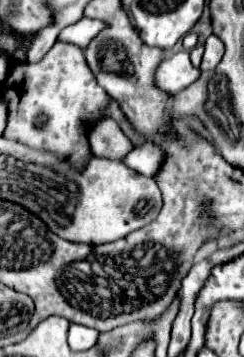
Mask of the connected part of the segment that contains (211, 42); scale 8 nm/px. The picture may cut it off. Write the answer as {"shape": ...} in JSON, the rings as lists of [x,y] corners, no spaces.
{"shape":[[[211,34],[211,36],[207,38],[207,42],[205,42],[205,54],[203,54],[201,70],[215,70],[217,64],[221,62],[223,54],[225,54],[223,42],[221,42],[215,34]]]}

